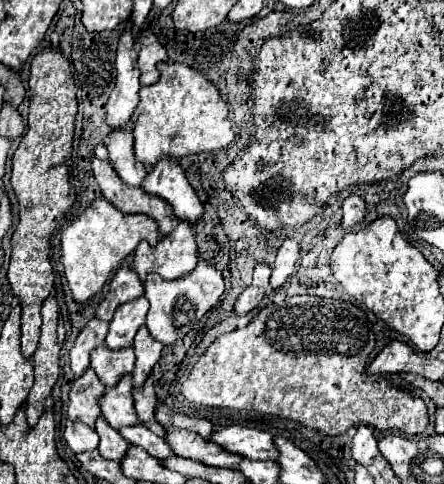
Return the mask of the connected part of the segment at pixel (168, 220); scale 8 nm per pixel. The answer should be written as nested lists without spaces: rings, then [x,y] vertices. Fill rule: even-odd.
[[[92,154],[90,162],[92,162],[94,178],[102,190],[102,196],[108,202],[112,202],[116,208],[120,208],[120,212],[146,214],[154,218],[158,222],[158,230],[162,236],[174,230],[178,218],[174,216],[174,210],[172,206],[168,206],[168,202],[164,202],[162,198],[150,196],[142,188],[124,184],[108,160],[100,160]]]

